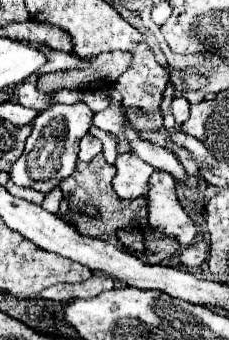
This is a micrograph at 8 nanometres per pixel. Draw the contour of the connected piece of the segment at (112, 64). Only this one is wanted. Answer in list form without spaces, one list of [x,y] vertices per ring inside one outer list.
[[[103,52],[101,56],[91,58],[89,68],[41,74],[37,80],[37,88],[41,92],[51,92],[57,88],[95,92],[101,88],[111,88],[117,76],[121,76],[121,72],[129,68],[129,64],[131,64],[129,52]]]

